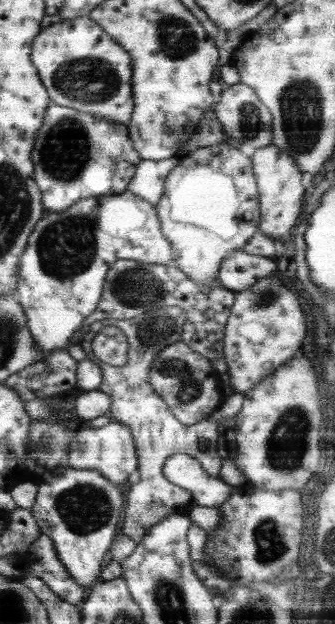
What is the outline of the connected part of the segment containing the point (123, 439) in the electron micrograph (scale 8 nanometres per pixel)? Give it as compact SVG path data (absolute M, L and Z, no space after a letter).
M110 422L103 427L79 429L70 444L68 465L79 470L98 470L115 484L125 484L131 472L137 468L133 432L121 422Z

